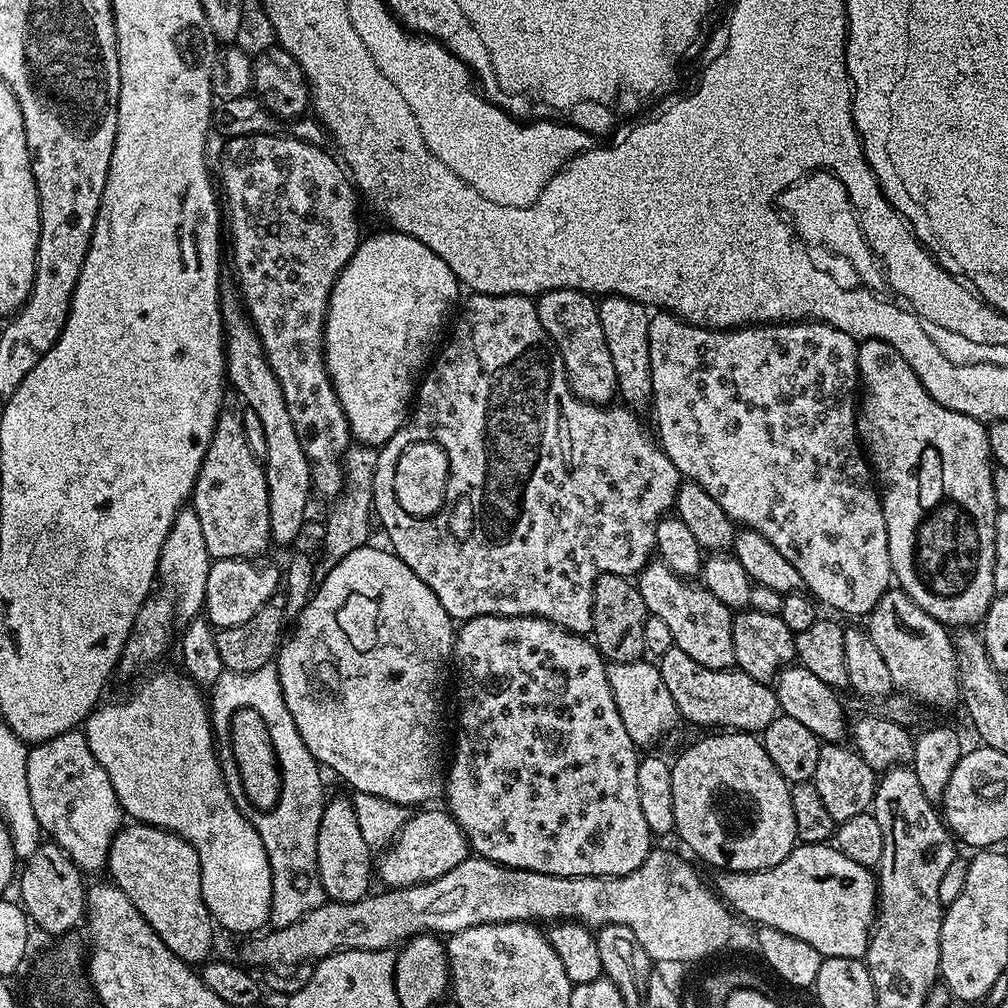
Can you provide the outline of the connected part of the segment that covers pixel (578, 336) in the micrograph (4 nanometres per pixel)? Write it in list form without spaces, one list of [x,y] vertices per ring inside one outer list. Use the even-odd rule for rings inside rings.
[[[559,288],[540,293],[535,297],[535,302],[538,318],[548,337],[555,342],[556,350],[564,363],[570,390],[587,404],[611,405],[618,396],[616,375],[614,361],[610,358],[610,350],[602,334],[597,301],[587,292]]]

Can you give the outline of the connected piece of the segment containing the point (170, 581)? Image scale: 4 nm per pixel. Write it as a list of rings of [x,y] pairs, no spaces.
[[[190,506],[181,508],[174,518],[174,526],[170,526],[170,534],[166,534],[166,542],[162,542],[158,573],[159,583],[164,583],[169,588],[165,589],[176,606],[176,619],[181,625],[197,619],[205,609],[207,574],[212,564],[213,559],[206,550],[206,538],[202,538],[202,525],[198,523],[198,514]]]

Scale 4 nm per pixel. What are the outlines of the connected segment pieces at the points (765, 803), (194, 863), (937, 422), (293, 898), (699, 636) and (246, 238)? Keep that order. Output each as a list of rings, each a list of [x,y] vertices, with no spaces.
[[[720,730],[715,734],[704,734],[697,744],[692,744],[677,760],[671,761],[672,781],[674,782],[674,829],[675,835],[680,835],[680,840],[700,860],[713,864],[716,870],[727,870],[730,872],[761,872],[764,868],[778,866],[789,856],[792,849],[796,847],[796,827],[794,826],[794,806],[790,806],[790,794],[792,793],[788,781],[778,774],[774,762],[770,762],[770,754],[766,754],[763,743],[751,732],[734,732],[731,730]]]
[[[132,822],[121,827],[112,839],[106,869],[111,883],[134,902],[138,914],[146,918],[150,930],[166,942],[166,946],[184,964],[200,966],[213,955],[212,928],[214,921],[202,898],[202,874],[198,854],[167,828]]]
[[[861,340],[856,353],[858,354],[856,365],[860,371],[858,384],[862,389],[862,399],[859,401],[856,417],[856,434],[875,479],[878,481],[878,491],[884,506],[886,538],[890,546],[890,562],[895,583],[906,594],[910,594],[910,598],[914,598],[914,602],[918,602],[918,606],[922,606],[922,610],[926,610],[926,614],[930,614],[930,618],[934,618],[949,629],[964,630],[969,626],[979,625],[997,595],[994,586],[994,522],[998,509],[994,498],[994,478],[992,477],[994,461],[988,441],[988,429],[973,416],[955,412],[938,403],[928,393],[926,386],[922,386],[918,374],[914,374],[914,370],[910,370],[910,362],[906,362],[906,358],[902,358],[902,354],[898,354],[898,350],[894,350],[894,346],[890,346],[890,342]]]
[[[275,663],[262,666],[262,670],[252,670],[250,674],[225,670],[211,685],[210,692],[212,730],[217,741],[229,739],[235,712],[247,708],[258,712],[270,732],[270,742],[280,765],[281,794],[277,804],[268,811],[261,811],[254,823],[262,838],[262,846],[266,846],[272,871],[272,905],[268,924],[272,928],[285,928],[326,902],[318,870],[319,823],[326,803],[324,780],[320,777],[322,766],[314,754],[306,750],[306,742],[302,742],[302,734],[298,734],[298,726],[294,726],[294,717],[286,707]]]
[[[650,562],[641,570],[638,587],[649,616],[657,616],[666,622],[672,643],[678,650],[682,650],[682,654],[690,654],[694,662],[710,670],[726,670],[735,665],[732,629],[734,612],[722,606],[722,602],[718,602],[710,590],[691,579],[674,574],[674,570],[659,562]]]
[[[288,134],[234,137],[224,145],[226,145],[224,153],[220,156],[218,188],[222,193],[223,203],[226,205],[226,232],[227,235],[228,232],[232,235],[232,264],[236,267],[236,280],[240,283],[240,286],[238,285],[239,298],[249,320],[256,328],[265,358],[267,358],[279,386],[282,386],[287,413],[290,414],[291,421],[294,422],[298,441],[301,442],[302,450],[305,451],[305,456],[311,464],[312,486],[315,495],[317,497],[318,495],[326,496],[326,498],[337,497],[344,486],[342,461],[344,453],[350,445],[350,433],[348,431],[348,419],[342,410],[342,402],[338,402],[338,394],[334,390],[332,380],[328,377],[328,367],[324,361],[324,319],[328,313],[328,299],[332,293],[334,282],[340,271],[346,266],[346,262],[350,262],[354,250],[360,245],[362,239],[360,220],[356,217],[358,192],[346,171],[345,165],[335,155],[332,157],[327,152],[327,147],[307,144],[305,141],[297,140]]]

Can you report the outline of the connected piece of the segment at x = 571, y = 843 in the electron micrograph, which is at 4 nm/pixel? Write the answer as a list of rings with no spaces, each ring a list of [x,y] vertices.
[[[479,616],[473,620],[465,620],[459,625],[454,636],[454,668],[460,671],[460,677],[456,680],[456,696],[460,699],[460,725],[456,728],[456,753],[452,756],[452,765],[446,771],[446,783],[444,786],[443,799],[448,800],[447,811],[451,813],[458,826],[464,831],[468,840],[469,849],[475,855],[485,856],[495,864],[502,864],[505,868],[521,868],[538,874],[554,874],[555,876],[625,876],[642,862],[646,862],[649,852],[654,848],[654,837],[646,826],[646,817],[642,815],[642,806],[638,803],[638,749],[630,734],[626,734],[626,726],[622,726],[622,714],[618,714],[618,706],[614,702],[614,694],[610,690],[610,678],[608,677],[608,664],[601,656],[595,643],[587,635],[578,632],[567,632],[562,626],[558,626],[549,620],[543,620],[537,616]]]

